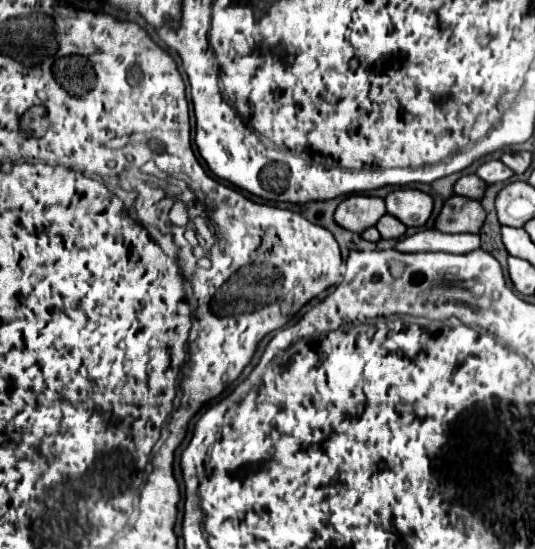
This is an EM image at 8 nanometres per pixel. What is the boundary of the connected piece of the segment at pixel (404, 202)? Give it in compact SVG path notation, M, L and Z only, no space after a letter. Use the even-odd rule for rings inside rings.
M398 188L386 194L386 212L406 226L424 226L432 212L432 198L420 190Z

